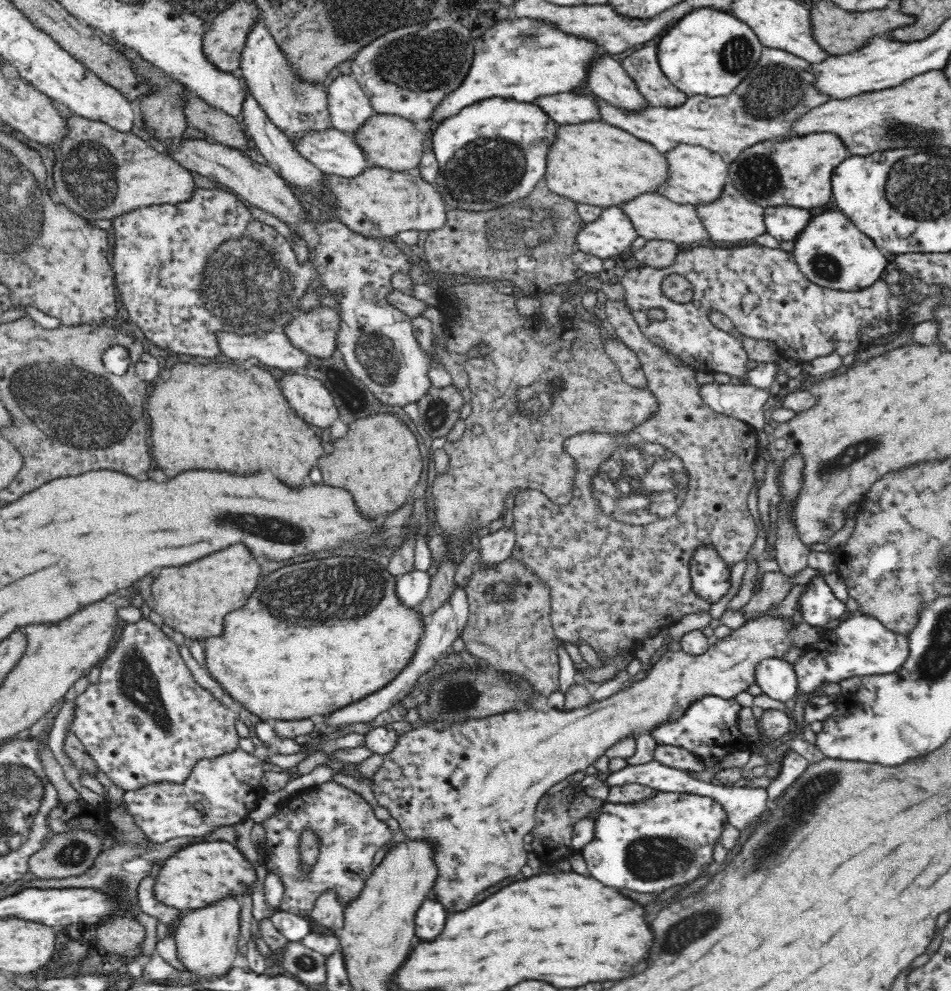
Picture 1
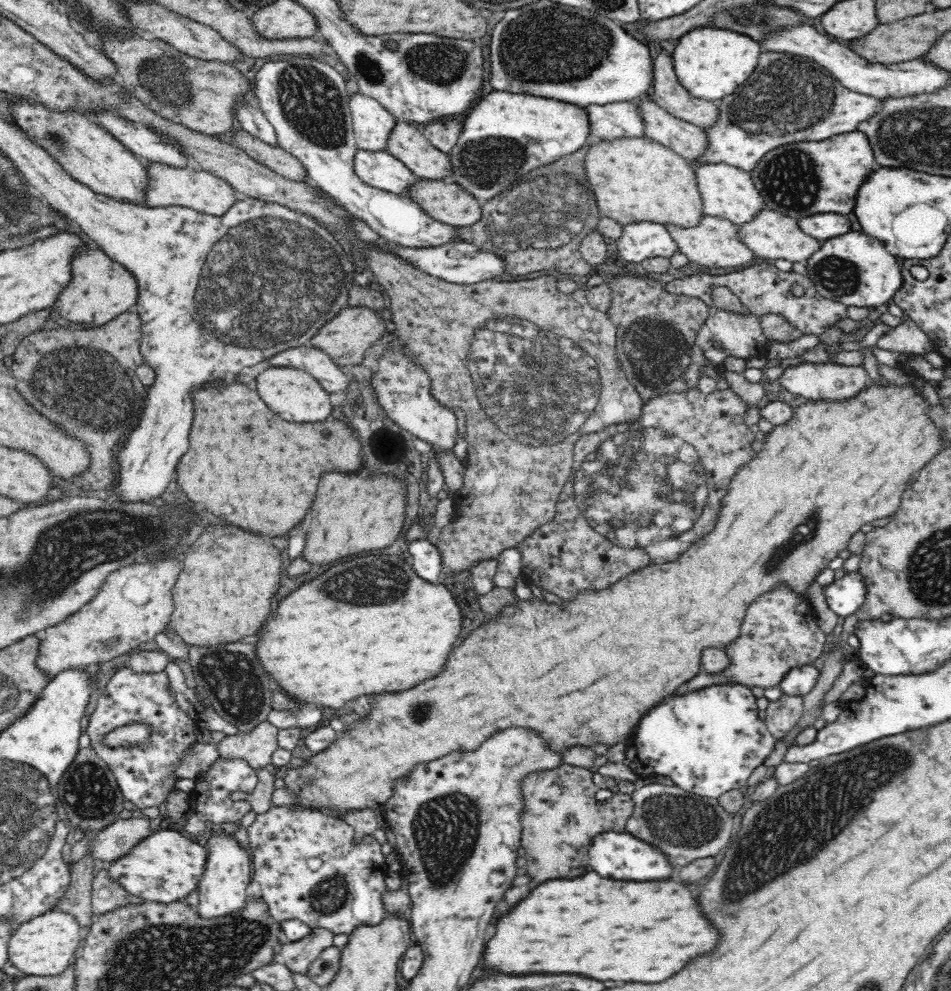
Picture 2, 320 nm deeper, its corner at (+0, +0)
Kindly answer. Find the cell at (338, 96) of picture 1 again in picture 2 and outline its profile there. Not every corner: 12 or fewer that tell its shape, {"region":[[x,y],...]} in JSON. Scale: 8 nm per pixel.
{"region":[[362,93],[349,105],[357,147],[386,151],[399,120]]}

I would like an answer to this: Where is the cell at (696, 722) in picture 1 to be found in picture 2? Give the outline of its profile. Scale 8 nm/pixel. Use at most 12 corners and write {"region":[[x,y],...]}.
{"region":[[750,687],[647,712],[625,745],[641,782],[717,799],[777,742]]}

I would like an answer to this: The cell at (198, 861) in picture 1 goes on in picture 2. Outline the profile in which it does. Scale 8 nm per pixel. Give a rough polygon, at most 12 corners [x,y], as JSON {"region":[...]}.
{"region":[[167,829],[106,873],[128,894],[170,904],[202,878],[201,840]]}

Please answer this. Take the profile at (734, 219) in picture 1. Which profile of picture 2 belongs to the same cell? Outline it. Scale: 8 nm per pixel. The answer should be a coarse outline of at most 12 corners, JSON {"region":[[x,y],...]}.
{"region":[[764,210],[739,225],[758,257],[807,260],[822,241],[800,220]]}

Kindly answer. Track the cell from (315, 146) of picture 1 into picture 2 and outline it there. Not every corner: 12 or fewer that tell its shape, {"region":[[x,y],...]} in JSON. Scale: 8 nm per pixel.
{"region":[[358,149],[356,174],[368,185],[409,196],[418,177],[386,151]]}

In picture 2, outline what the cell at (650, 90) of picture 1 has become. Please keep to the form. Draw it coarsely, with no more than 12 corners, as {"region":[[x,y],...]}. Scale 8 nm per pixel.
{"region":[[672,58],[653,59],[655,104],[708,130],[718,103],[693,98],[678,81]]}

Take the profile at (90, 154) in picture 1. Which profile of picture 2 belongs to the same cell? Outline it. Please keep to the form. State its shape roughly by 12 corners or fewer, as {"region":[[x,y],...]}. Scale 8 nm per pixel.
{"region":[[148,162],[145,204],[220,217],[237,201],[205,169]]}

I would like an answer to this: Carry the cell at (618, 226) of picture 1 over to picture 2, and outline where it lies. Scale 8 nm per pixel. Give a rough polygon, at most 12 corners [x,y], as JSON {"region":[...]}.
{"region":[[623,225],[612,242],[624,261],[670,259],[679,251],[667,225]]}

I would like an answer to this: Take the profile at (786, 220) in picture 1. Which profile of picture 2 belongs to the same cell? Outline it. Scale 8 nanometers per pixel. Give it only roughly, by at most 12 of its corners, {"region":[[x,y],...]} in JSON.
{"region":[[835,213],[799,219],[800,228],[822,242],[850,232]]}

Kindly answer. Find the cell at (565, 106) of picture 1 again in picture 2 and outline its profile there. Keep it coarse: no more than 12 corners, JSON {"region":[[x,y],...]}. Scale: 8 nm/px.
{"region":[[636,101],[584,108],[595,141],[646,138]]}

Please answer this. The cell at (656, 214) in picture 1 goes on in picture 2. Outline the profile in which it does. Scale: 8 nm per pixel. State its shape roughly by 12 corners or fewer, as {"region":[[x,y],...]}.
{"region":[[706,215],[667,225],[679,251],[708,268],[752,264],[739,225]]}

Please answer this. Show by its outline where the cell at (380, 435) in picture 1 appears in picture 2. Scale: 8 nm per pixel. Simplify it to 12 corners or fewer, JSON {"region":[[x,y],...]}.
{"region":[[324,474],[302,559],[392,546],[407,484]]}

